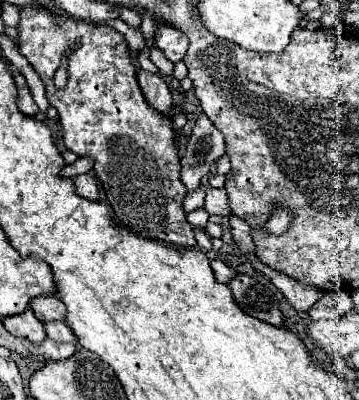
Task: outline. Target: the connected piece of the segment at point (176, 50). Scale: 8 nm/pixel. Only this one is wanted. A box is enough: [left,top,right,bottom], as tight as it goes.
[155,19,189,63]

